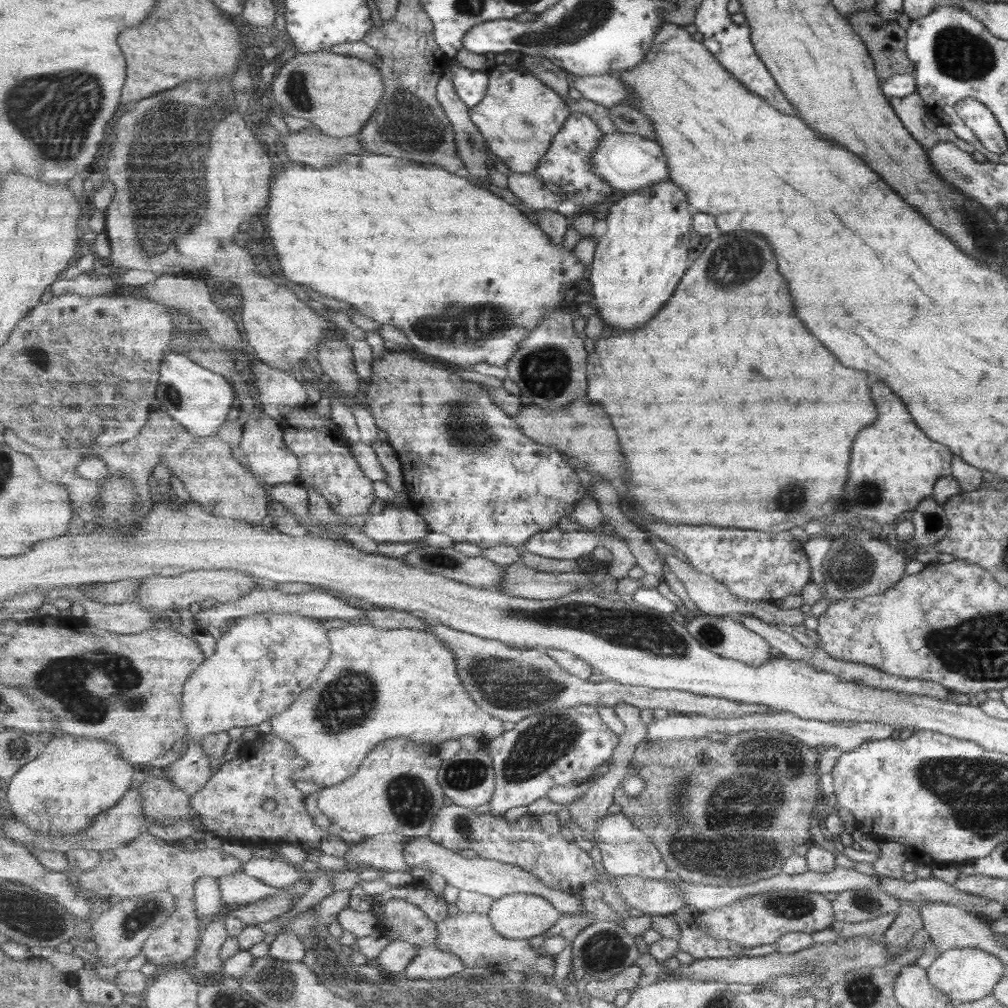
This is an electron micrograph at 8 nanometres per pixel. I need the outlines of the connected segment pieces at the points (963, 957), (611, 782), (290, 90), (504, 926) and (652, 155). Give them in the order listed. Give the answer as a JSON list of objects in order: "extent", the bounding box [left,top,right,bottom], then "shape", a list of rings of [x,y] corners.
[{"extent":[927,948,1006,1004],"shape":[[[950,948],[940,952],[936,960],[927,969],[927,978],[930,984],[940,989],[956,1004],[980,1000],[992,995],[994,986],[1006,975],[1005,964],[982,949]]]},{"extent":[568,702,649,837],"shape":[[[624,702],[614,707],[616,714],[622,718],[622,722],[627,725],[627,732],[621,737],[621,742],[614,757],[611,761],[610,772],[603,778],[593,781],[592,788],[582,797],[573,803],[568,804],[568,808],[571,811],[572,818],[575,819],[579,827],[587,831],[590,837],[593,837],[597,833],[597,823],[600,817],[604,817],[610,814],[610,809],[615,803],[615,794],[620,786],[623,786],[625,779],[630,776],[630,764],[632,765],[637,756],[637,750],[639,744],[644,743],[649,737],[649,726],[644,725],[640,720],[640,710],[637,706],[628,705]]]},{"extent":[273,51,386,137],"shape":[[[320,51],[312,53],[298,52],[293,59],[281,66],[278,78],[273,80],[273,92],[288,114],[312,120],[324,133],[335,137],[359,136],[372,118],[378,112],[382,99],[386,96],[386,84],[382,70],[366,59],[351,57],[336,52]]]},{"extent":[490,893,563,940],"shape":[[[516,893],[497,899],[490,916],[500,934],[520,940],[545,935],[559,923],[563,914],[542,895]]]},{"extent":[592,133,672,193],"shape":[[[612,133],[602,137],[598,149],[592,155],[592,170],[602,176],[610,186],[627,193],[634,193],[672,179],[670,162],[662,144],[635,133]]]}]

